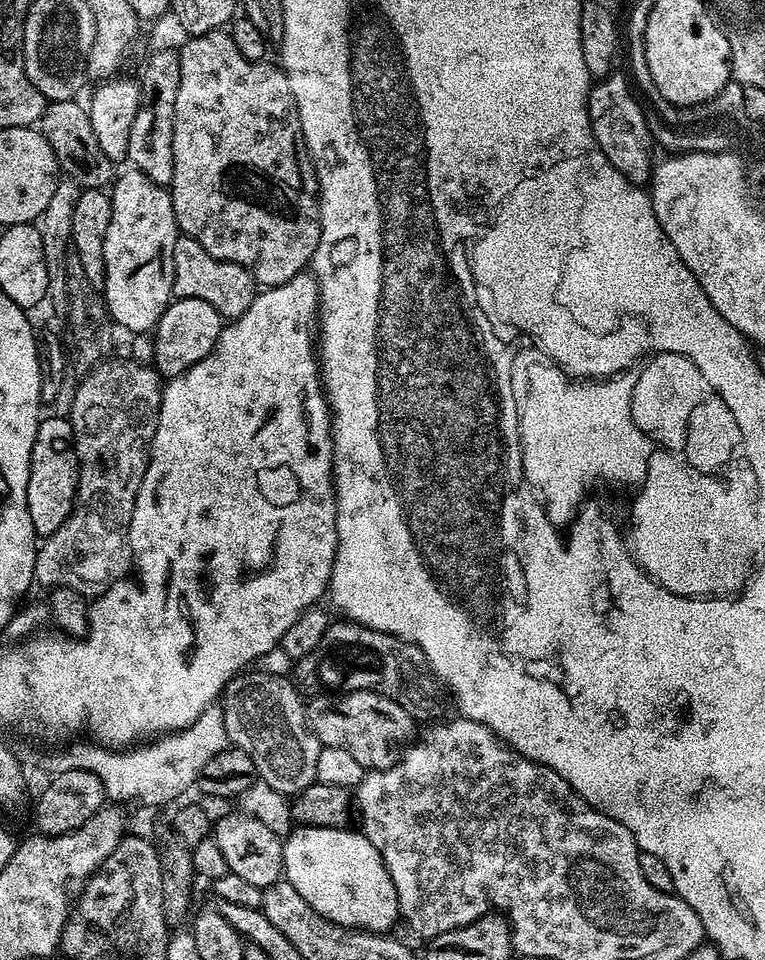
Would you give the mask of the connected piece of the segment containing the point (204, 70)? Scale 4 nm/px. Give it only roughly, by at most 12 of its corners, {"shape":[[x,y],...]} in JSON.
{"shape":[[185,39],[177,229],[277,288],[320,241],[283,67]]}

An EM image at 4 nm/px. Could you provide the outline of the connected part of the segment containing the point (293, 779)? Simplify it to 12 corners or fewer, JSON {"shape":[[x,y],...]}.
{"shape":[[245,670],[222,693],[229,741],[285,794],[322,747],[288,676]]}

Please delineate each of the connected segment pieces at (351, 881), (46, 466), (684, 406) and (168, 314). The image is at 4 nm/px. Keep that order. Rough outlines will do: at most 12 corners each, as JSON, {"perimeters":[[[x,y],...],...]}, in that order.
{"perimeters":[[[296,826],[283,879],[330,922],[393,931],[394,882],[363,832]],[[41,419],[28,509],[37,537],[66,522],[80,463],[72,421]],[[655,353],[630,414],[653,445],[681,451],[706,397],[690,357]],[[202,298],[173,299],[156,324],[161,377],[214,350],[222,317]]]}

